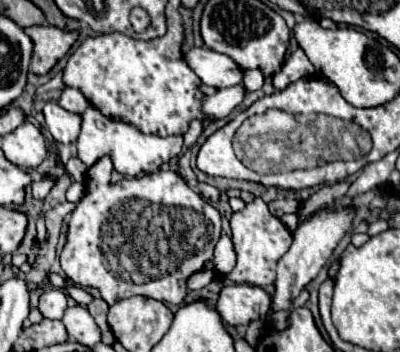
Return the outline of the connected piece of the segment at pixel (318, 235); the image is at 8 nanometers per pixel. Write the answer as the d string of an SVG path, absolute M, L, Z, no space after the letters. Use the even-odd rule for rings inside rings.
M320 210L318 216L310 218L308 222L302 222L296 230L294 230L294 242L290 246L290 250L278 260L278 272L276 272L276 290L272 294L272 306L270 312L266 316L266 324L280 332L286 330L290 326L290 312L292 312L292 302L294 298L298 298L298 294L308 286L308 282L312 278L316 278L316 274L322 270L322 266L330 260L336 244L340 242L340 238L346 234L346 230L350 230L352 226L352 210Z

